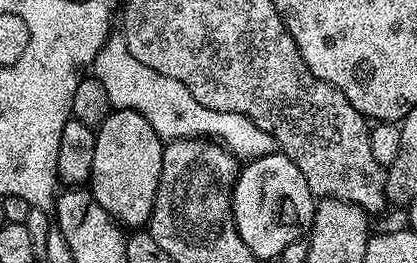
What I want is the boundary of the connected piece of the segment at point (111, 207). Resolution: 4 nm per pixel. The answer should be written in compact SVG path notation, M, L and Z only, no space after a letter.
M126 108L110 111L95 131L95 162L91 177L95 202L99 202L109 217L126 229L137 230L148 225L163 170L165 144L161 136L155 134L155 126L151 126L143 114Z

